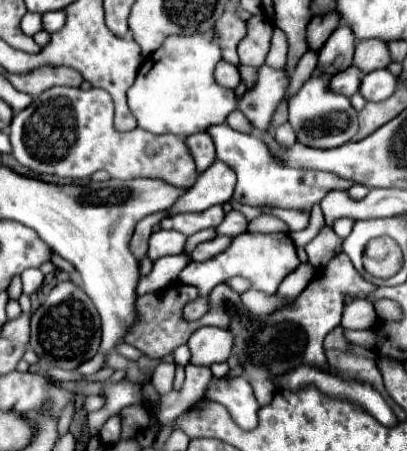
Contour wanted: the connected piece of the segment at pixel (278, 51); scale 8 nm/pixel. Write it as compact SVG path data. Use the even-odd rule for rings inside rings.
M273 29L273 35L271 35L271 49L267 53L267 59L265 59L265 65L273 67L273 69L281 69L285 65L285 57L287 57L287 37L281 29Z

